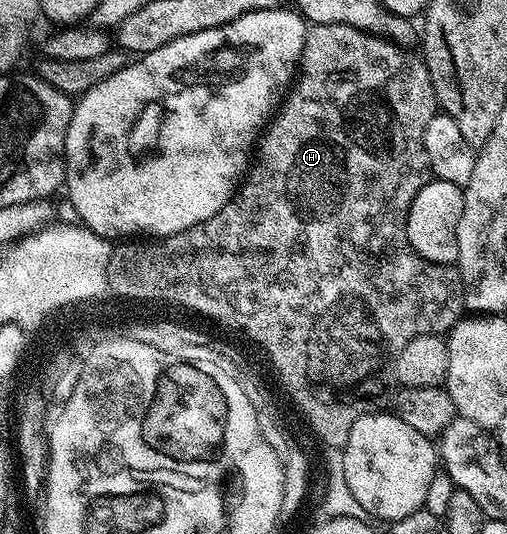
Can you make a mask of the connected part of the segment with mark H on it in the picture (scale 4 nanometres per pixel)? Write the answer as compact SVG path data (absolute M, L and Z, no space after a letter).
M312 24L310 28L308 28L307 38L303 44L303 55L299 58L297 76L294 78L293 84L290 86L289 92L286 94L283 104L279 106L273 120L268 124L267 128L263 130L257 142L257 152L254 154L253 164L250 166L249 172L246 174L245 180L240 184L235 196L225 203L225 207L221 207L221 211L217 215L213 215L209 219L205 219L201 223L197 223L185 231L172 233L171 236L162 239L139 239L136 240L139 241L136 245L127 245L131 243L116 244L111 250L111 258L109 259L109 288L113 287L118 289L119 293L130 294L131 297L164 297L170 298L173 301L182 302L184 305L194 306L195 309L202 309L204 313L222 318L222 321L230 322L230 325L242 326L251 337L256 337L258 341L263 342L263 345L274 354L275 361L278 362L279 370L282 370L283 378L286 378L287 385L291 388L291 393L295 394L295 398L298 398L300 405L303 406L303 409L306 409L307 416L310 417L307 423L309 429L315 432L316 435L327 444L325 445L327 447L342 447L346 445L349 439L349 431L353 431L353 423L357 423L357 419L361 419L366 413L380 412L380 410L384 408L383 400L387 397L387 384L392 384L393 381L395 356L399 354L401 347L405 347L405 343L409 343L415 337L419 336L420 333L434 333L436 335L446 334L460 321L465 313L463 284L459 282L458 268L456 268L455 265L442 265L441 263L433 263L429 259L425 259L409 243L407 216L411 210L411 204L417 195L417 191L421 191L421 187L426 185L429 178L432 176L431 167L427 164L427 152L425 151L425 143L423 140L425 139L425 127L429 127L429 119L433 119L436 115L437 102L435 100L435 92L433 91L433 83L429 79L429 71L425 67L422 56L415 54L414 57L413 54L406 53L403 48L404 46L402 44L396 43L386 36L366 29L358 29L352 25Z

